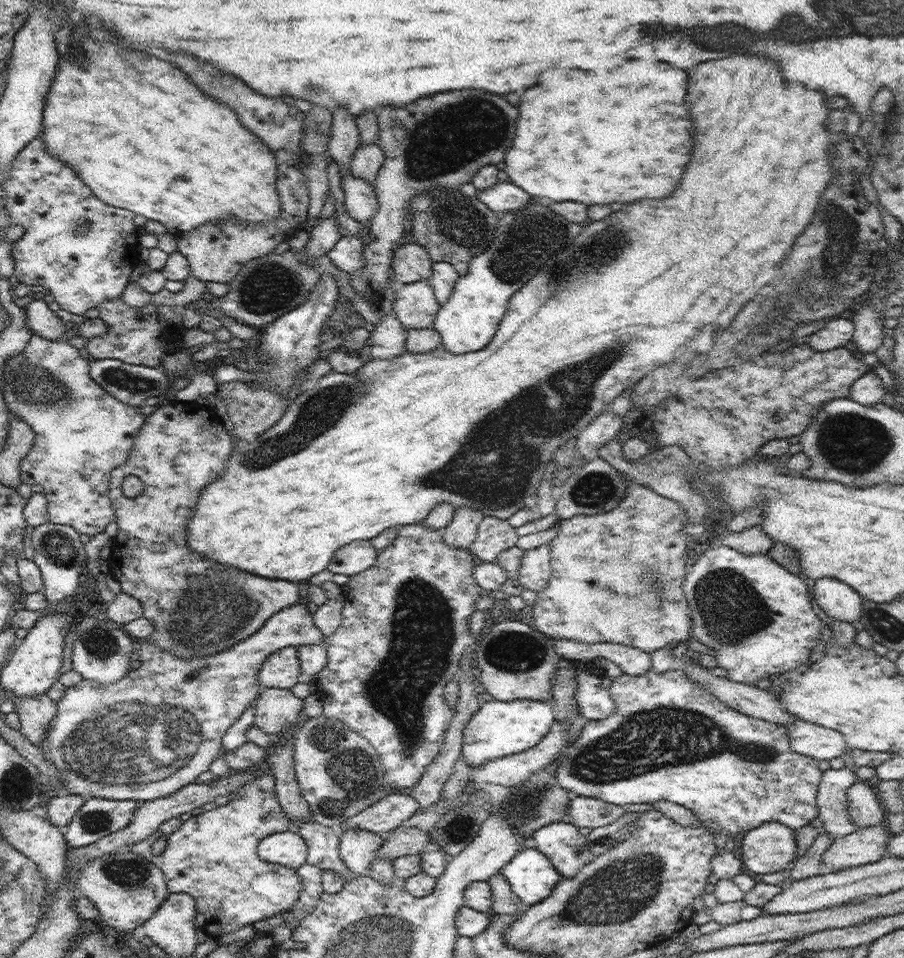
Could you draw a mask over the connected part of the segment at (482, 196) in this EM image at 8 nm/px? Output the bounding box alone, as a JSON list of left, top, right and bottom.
[477,182,532,215]

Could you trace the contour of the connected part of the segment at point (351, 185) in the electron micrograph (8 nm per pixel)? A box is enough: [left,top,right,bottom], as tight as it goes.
[341,173,379,224]

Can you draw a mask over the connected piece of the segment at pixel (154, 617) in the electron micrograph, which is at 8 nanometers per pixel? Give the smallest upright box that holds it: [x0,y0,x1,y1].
[105,400,300,659]

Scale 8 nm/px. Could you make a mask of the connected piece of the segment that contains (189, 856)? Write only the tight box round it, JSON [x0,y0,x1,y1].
[128,773,302,939]

